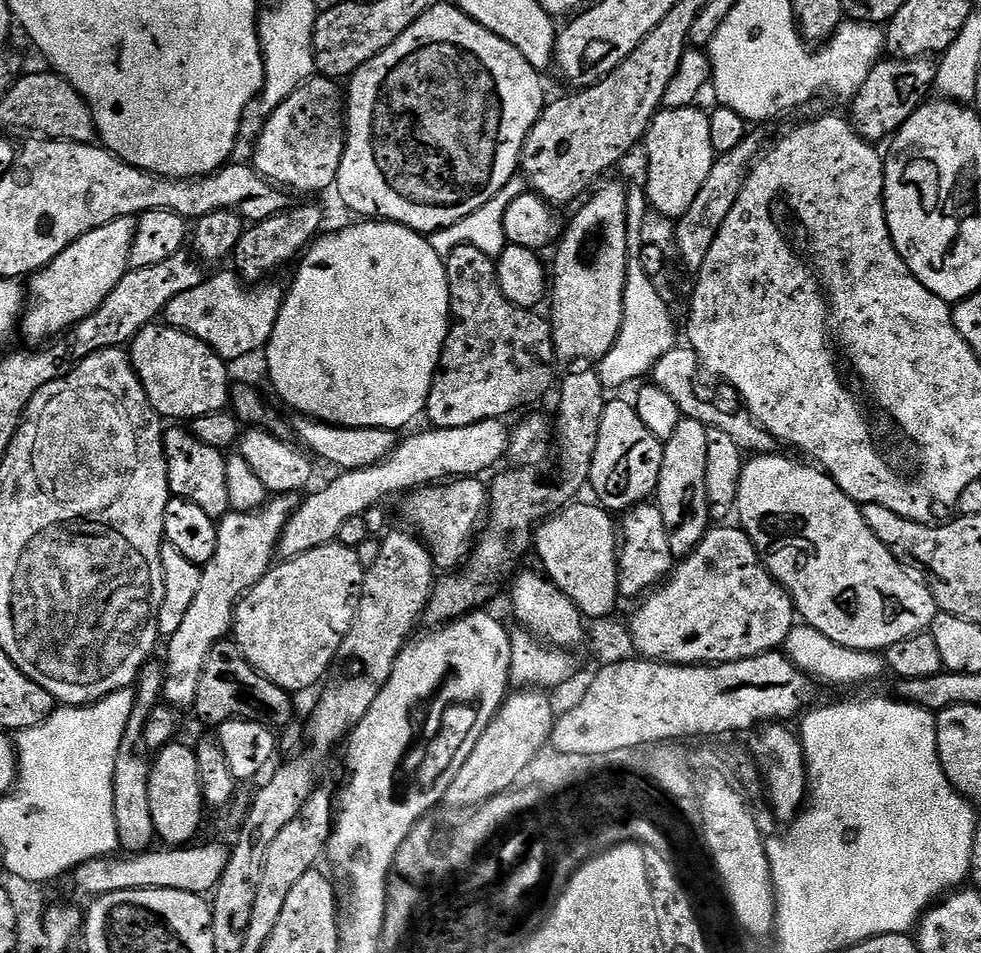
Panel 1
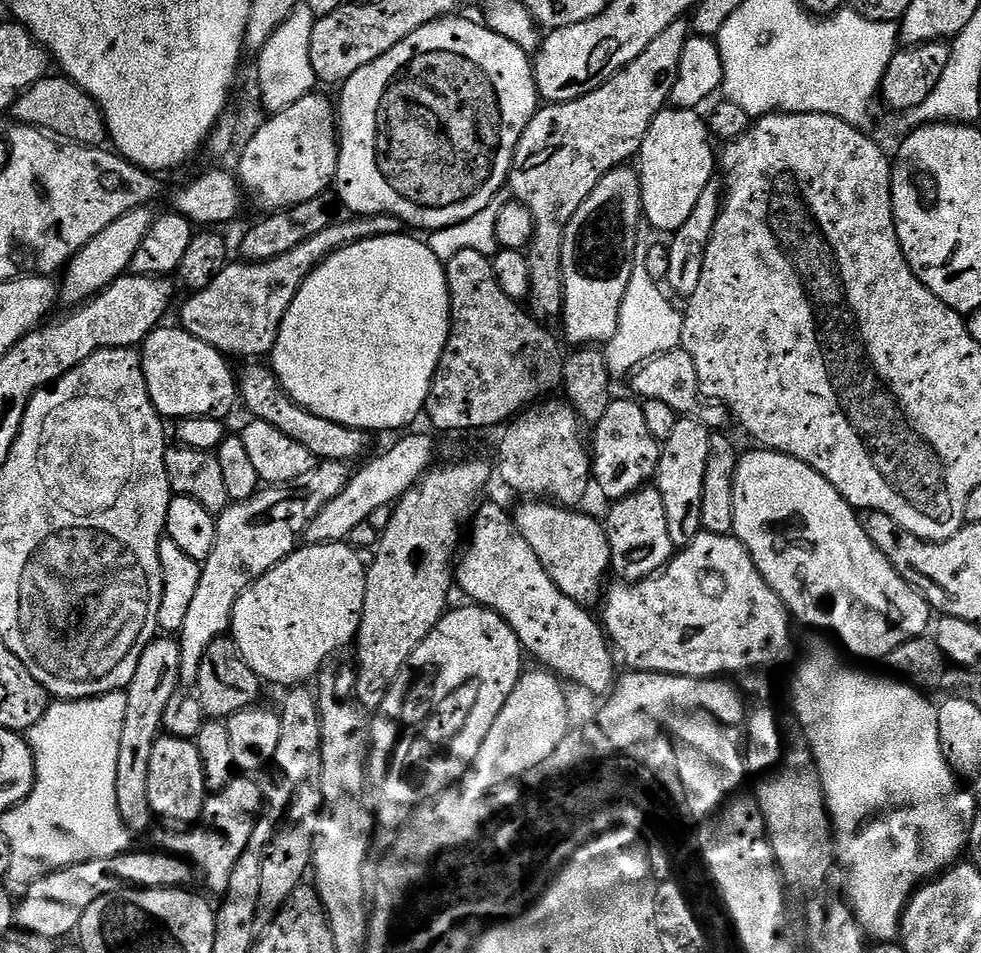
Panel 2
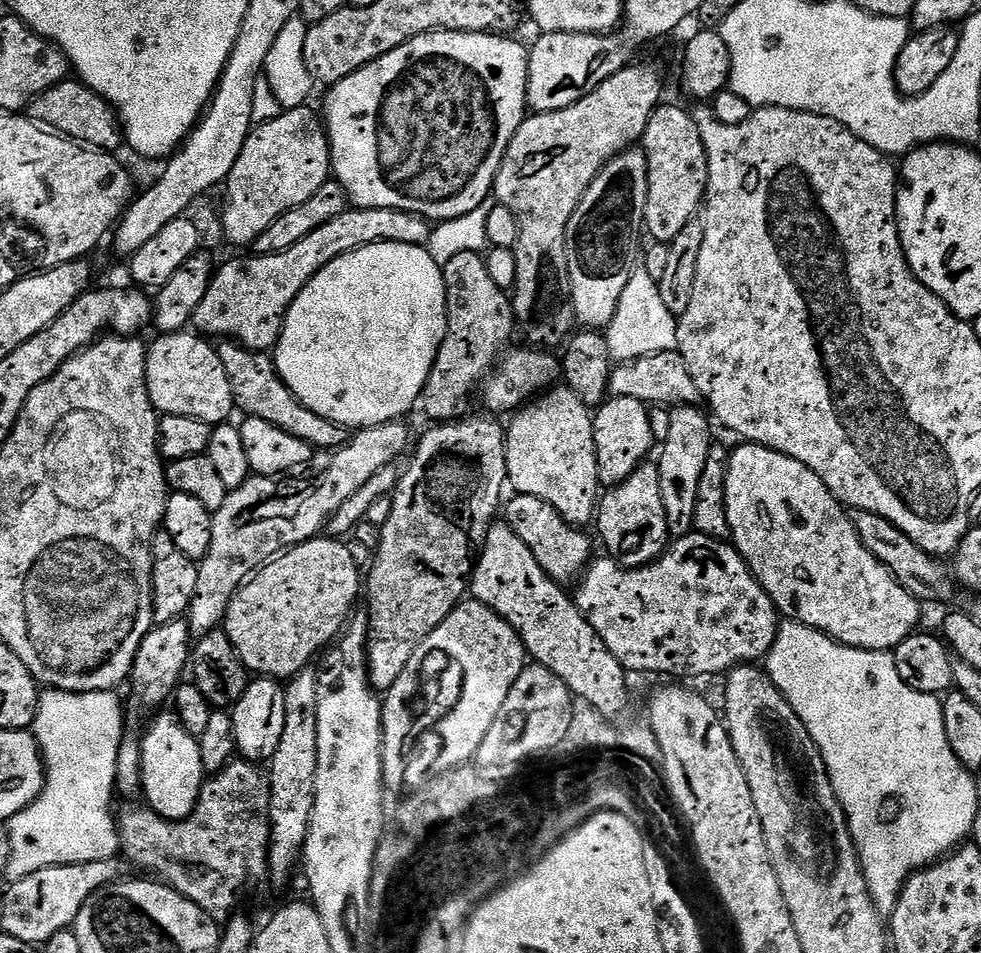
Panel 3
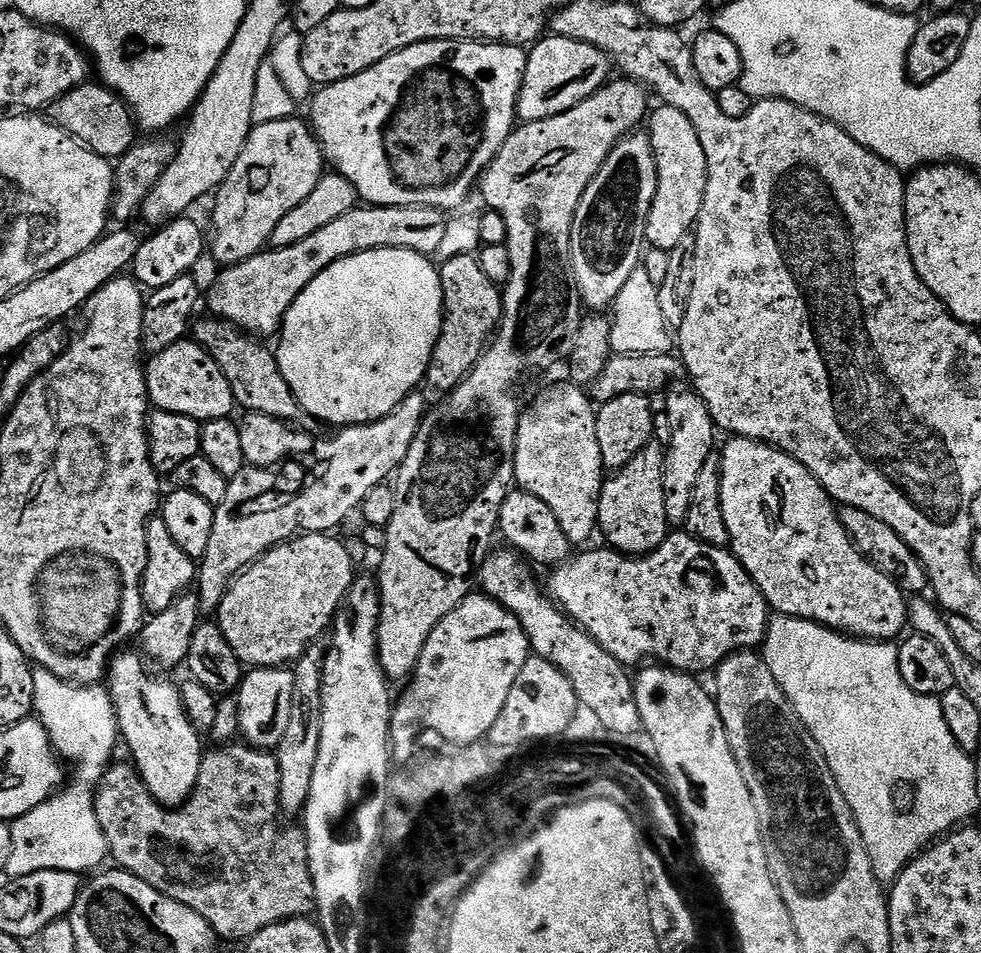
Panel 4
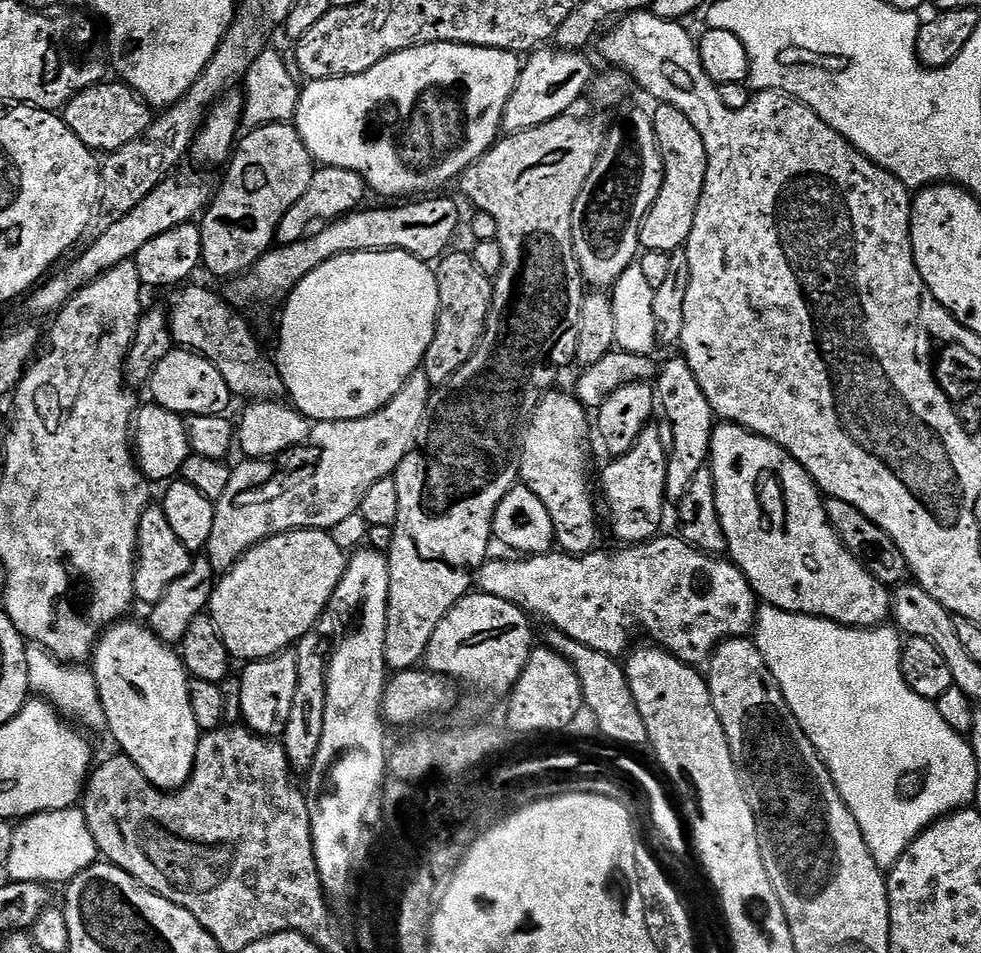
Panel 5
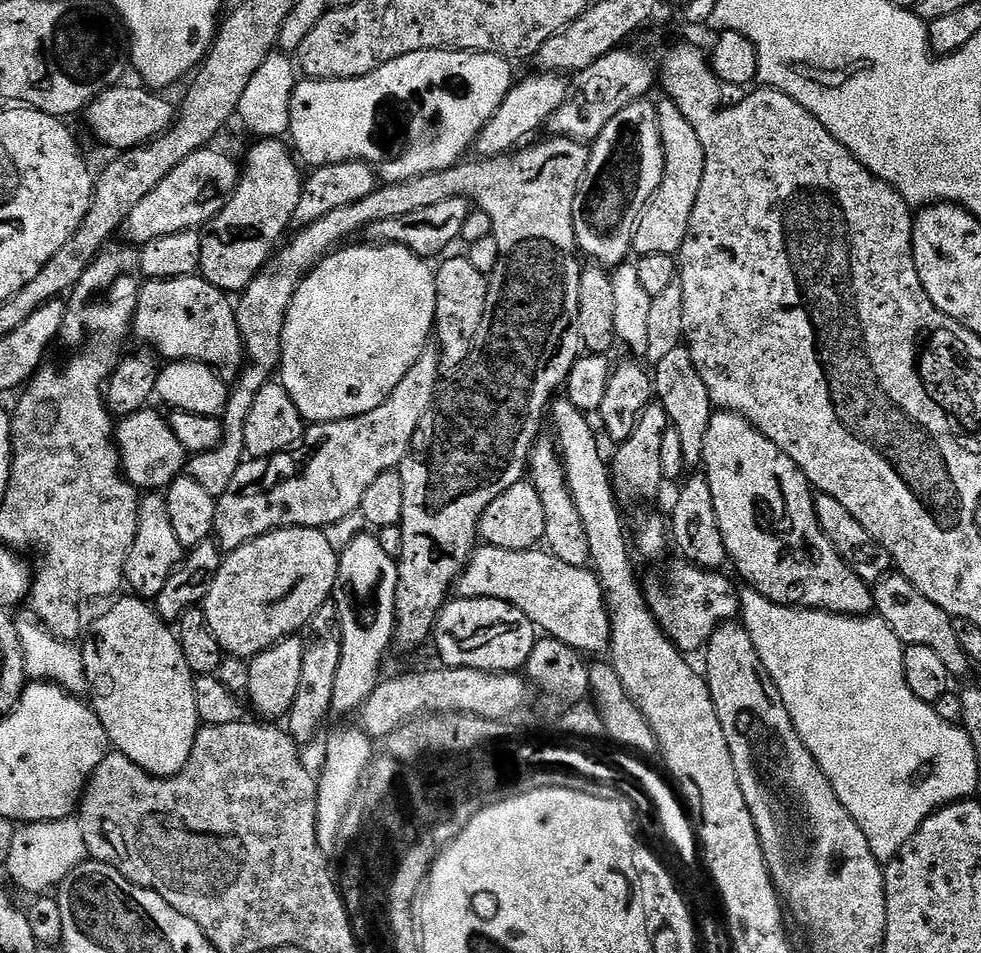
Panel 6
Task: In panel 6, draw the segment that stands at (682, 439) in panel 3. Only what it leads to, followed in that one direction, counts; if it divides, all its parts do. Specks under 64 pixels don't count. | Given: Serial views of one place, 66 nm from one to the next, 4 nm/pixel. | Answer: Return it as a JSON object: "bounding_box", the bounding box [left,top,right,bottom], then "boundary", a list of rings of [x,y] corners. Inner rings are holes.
{"bounding_box":[654,346,714,465],"boundary":[[[686,346],[670,350],[670,354],[655,361],[654,396],[666,410],[671,428],[678,430],[685,465],[699,465],[704,459],[706,430],[710,426],[714,405],[706,390],[706,382],[702,382],[702,374],[698,374],[698,366],[694,366],[694,358],[690,358],[690,350]]]}

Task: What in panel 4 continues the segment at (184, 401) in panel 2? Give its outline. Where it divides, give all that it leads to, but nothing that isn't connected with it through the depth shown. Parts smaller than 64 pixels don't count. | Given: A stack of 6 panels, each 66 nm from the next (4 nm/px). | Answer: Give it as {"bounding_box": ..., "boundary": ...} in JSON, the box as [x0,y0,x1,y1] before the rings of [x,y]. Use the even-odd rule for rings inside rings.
{"bounding_box":[146,338,237,422],"boundary":[[[185,338],[179,340],[174,346],[166,346],[146,364],[146,375],[148,377],[148,399],[159,411],[173,412],[174,414],[186,414],[190,418],[207,422],[210,420],[222,420],[233,415],[232,408],[237,407],[234,394],[230,390],[230,382],[218,370],[218,362],[210,358],[210,354],[195,339]]]}

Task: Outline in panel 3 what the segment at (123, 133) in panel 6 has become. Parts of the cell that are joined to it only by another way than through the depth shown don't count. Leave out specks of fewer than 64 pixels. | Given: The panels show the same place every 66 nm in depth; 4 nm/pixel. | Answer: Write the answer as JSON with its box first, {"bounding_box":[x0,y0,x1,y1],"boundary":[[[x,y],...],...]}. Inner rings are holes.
{"bounding_box":[26,78,122,153],"boundary":[[[69,78],[50,86],[28,105],[26,112],[37,124],[89,148],[115,153],[122,144],[120,118],[115,108],[79,79]]]}

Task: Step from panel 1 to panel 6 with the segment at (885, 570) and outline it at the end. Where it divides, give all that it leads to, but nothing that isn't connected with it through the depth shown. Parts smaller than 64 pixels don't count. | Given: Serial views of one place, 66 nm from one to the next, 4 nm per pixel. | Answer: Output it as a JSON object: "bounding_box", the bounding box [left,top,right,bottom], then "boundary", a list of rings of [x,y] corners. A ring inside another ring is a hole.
{"bounding_box":[702,411,873,618],"boundary":[[[713,411],[710,426],[706,430],[706,446],[704,447],[702,468],[710,482],[710,494],[714,494],[714,514],[718,514],[718,526],[722,530],[722,538],[726,542],[728,559],[733,565],[736,563],[737,570],[744,575],[743,583],[745,585],[755,588],[757,592],[762,593],[766,598],[770,598],[775,604],[785,604],[787,608],[815,608],[822,612],[837,612],[839,616],[855,616],[857,618],[863,618],[873,611],[873,589],[865,580],[858,578],[858,574],[854,574],[854,570],[850,570],[850,566],[846,566],[846,562],[838,554],[838,550],[834,550],[834,546],[820,528],[814,510],[814,489],[812,485],[802,474],[800,467],[782,449],[774,446],[774,442],[770,442],[770,438],[763,436],[749,420],[733,412]]]}

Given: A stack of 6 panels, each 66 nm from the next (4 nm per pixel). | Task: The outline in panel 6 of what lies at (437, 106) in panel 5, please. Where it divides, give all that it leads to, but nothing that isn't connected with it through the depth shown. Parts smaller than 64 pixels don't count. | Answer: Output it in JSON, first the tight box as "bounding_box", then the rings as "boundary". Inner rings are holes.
{"bounding_box":[289,48,514,184],"boundary":[[[432,48],[429,52],[411,52],[397,60],[386,62],[378,70],[353,80],[301,79],[293,90],[293,98],[290,104],[289,133],[291,147],[298,153],[299,159],[305,165],[307,165],[306,163],[312,164],[311,167],[313,169],[321,168],[327,164],[346,162],[347,160],[363,160],[366,164],[378,166],[378,176],[381,181],[393,184],[409,180],[410,178],[425,176],[426,174],[434,174],[438,170],[452,168],[469,155],[470,149],[480,136],[480,131],[487,126],[490,118],[494,118],[498,106],[502,106],[502,102],[507,98],[508,91],[510,91],[514,83],[512,68],[513,65],[505,60],[504,57],[495,56],[489,52],[461,52],[459,50]]]}

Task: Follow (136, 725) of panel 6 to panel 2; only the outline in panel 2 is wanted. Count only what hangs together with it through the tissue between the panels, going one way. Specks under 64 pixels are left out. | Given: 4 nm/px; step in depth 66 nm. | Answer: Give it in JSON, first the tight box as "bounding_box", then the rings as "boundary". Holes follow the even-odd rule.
{"bounding_box":[150,735,206,826],"boundary":[[[161,735],[156,741],[154,752],[150,754],[150,806],[153,817],[169,820],[172,826],[191,826],[199,820],[204,802],[206,789],[204,786],[204,775],[202,774],[202,758],[198,758],[198,750],[195,743],[183,740],[177,736]]]}

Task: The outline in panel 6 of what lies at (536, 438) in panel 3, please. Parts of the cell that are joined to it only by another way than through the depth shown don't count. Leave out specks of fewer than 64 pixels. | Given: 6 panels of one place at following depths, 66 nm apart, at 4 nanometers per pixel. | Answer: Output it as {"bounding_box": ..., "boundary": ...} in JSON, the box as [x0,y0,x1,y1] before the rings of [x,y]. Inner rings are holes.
{"bounding_box":[529,441,591,567],"boundary":[[[537,441],[532,449],[529,469],[532,483],[542,502],[543,513],[546,514],[544,542],[547,549],[552,556],[569,563],[570,566],[587,567],[591,563],[589,538],[580,513],[578,513],[578,506],[574,504],[573,496],[570,494],[563,461],[553,441]]]}

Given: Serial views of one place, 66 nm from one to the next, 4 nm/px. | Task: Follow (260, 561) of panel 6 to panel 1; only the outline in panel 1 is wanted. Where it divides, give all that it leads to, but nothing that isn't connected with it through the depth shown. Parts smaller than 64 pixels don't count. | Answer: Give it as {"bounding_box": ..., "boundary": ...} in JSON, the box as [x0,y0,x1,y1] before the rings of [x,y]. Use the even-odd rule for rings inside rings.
{"bounding_box":[232,542,366,694],"boundary":[[[333,542],[310,550],[306,554],[297,556],[294,560],[284,560],[269,568],[268,573],[254,585],[251,590],[239,601],[236,606],[236,614],[232,617],[232,632],[234,633],[234,643],[240,648],[240,652],[250,662],[250,666],[256,669],[261,676],[265,676],[270,682],[274,682],[278,687],[284,689],[289,694],[297,694],[296,692],[304,692],[307,688],[312,688],[324,675],[328,672],[328,667],[340,656],[340,647],[346,638],[346,634],[350,634],[350,626],[354,626],[354,618],[360,609],[360,595],[362,594],[362,586],[364,585],[364,573],[366,571],[365,561],[360,561],[361,553],[355,548],[347,548],[345,544]]]}

